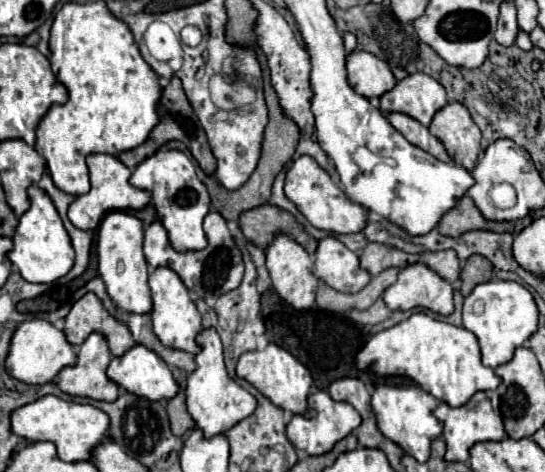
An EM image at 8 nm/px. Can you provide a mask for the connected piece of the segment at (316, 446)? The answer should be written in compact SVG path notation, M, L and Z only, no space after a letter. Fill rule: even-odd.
M323 390L309 396L309 406L317 412L317 416L313 416L313 418L305 418L301 414L293 416L291 422L287 424L287 438L291 440L291 444L295 448L305 450L311 456L319 456L319 454L329 452L339 440L343 440L347 434L351 434L361 424L359 412L349 402L335 402Z

